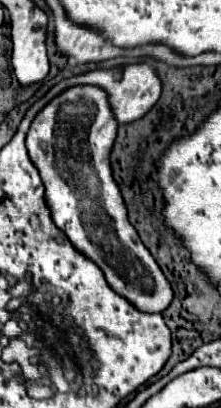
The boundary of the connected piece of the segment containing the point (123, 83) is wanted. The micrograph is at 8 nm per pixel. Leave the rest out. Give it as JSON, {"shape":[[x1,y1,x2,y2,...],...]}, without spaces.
{"shape":[[148,62,126,65,121,68,89,71,89,73,77,75,75,85,97,85,105,89,105,93,109,93,109,105,113,109,113,117,119,125,127,125,127,123,141,119,157,103,161,95,161,81,155,75,152,64]]}

